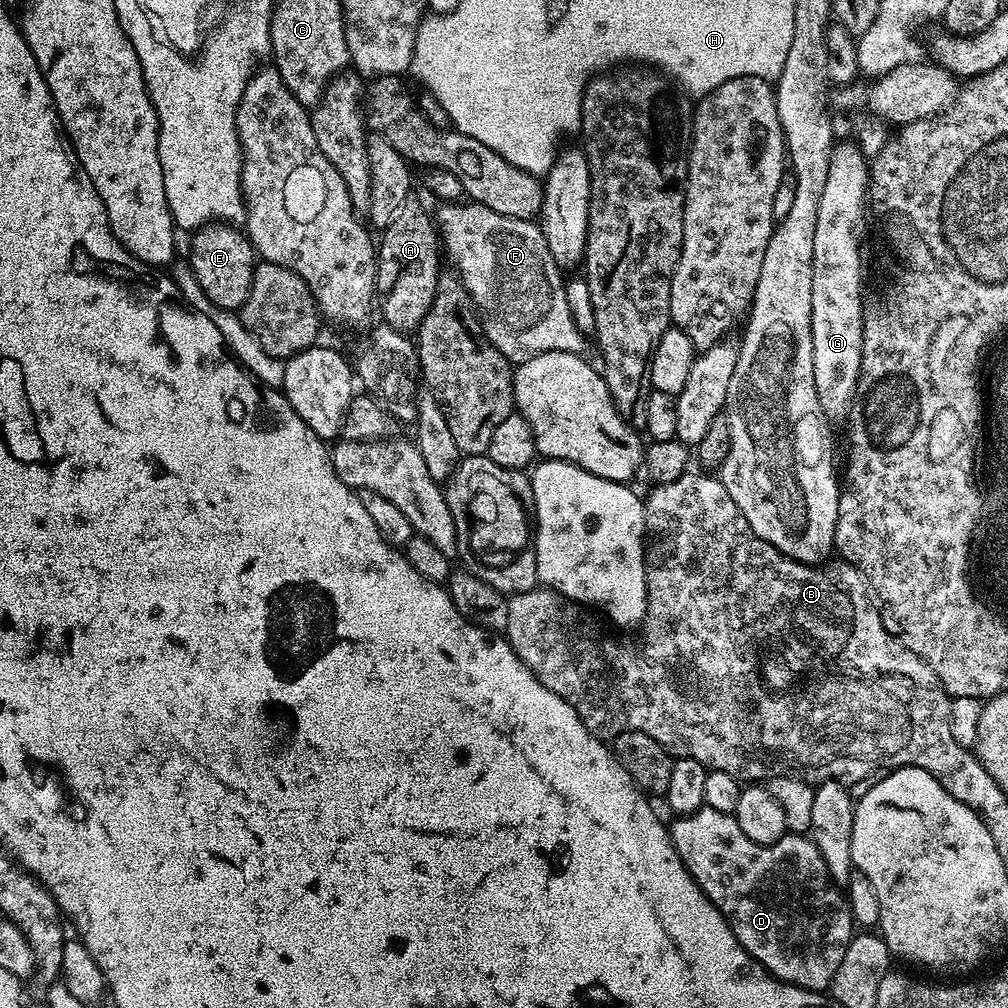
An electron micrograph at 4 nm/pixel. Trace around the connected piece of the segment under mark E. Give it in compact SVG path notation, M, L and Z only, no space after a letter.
M216 224L197 231L192 240L192 272L204 296L220 310L239 310L250 294L254 270L258 263L251 240L236 226Z

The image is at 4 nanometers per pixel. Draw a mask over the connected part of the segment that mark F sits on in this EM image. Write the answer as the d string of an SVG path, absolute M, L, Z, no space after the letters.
M444 202L438 214L438 230L443 245L448 246L455 271L466 286L483 317L484 335L513 366L524 364L543 352L583 353L585 333L580 332L576 320L566 306L565 277L560 277L561 265L550 254L550 246L539 223L498 214L475 202Z

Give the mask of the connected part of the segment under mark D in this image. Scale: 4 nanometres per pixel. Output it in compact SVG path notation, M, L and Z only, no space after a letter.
M707 806L698 809L697 812L677 815L675 819L676 821L671 821L670 824L672 845L678 850L688 873L695 878L696 885L712 899L714 907L722 915L727 916L728 925L731 926L732 933L738 938L740 945L763 966L765 972L775 976L776 979L783 980L786 984L797 984L799 988L808 988L812 992L827 989L838 970L838 965L842 962L842 954L846 954L846 946L852 941L854 921L847 895L842 891L841 886L839 888L832 881L832 872L828 869L831 868L829 861L824 860L818 846L804 834L785 834L782 839L775 840L772 844L759 844L746 838L746 834L742 834L742 826L738 826L733 813L719 812Z

